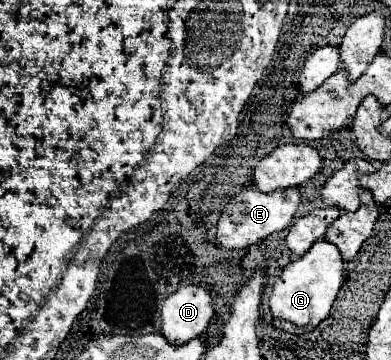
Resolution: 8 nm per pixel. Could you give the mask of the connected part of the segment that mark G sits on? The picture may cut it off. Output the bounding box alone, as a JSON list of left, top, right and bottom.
[270,239,344,335]

